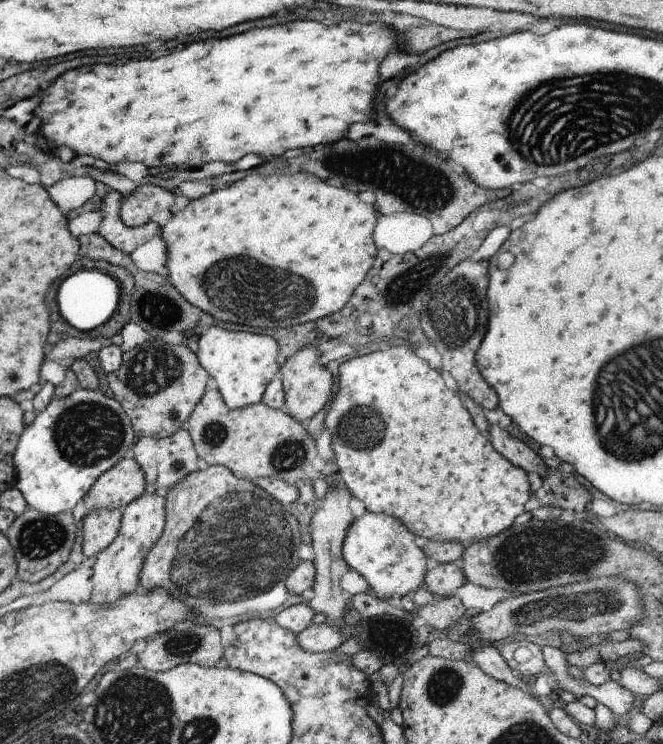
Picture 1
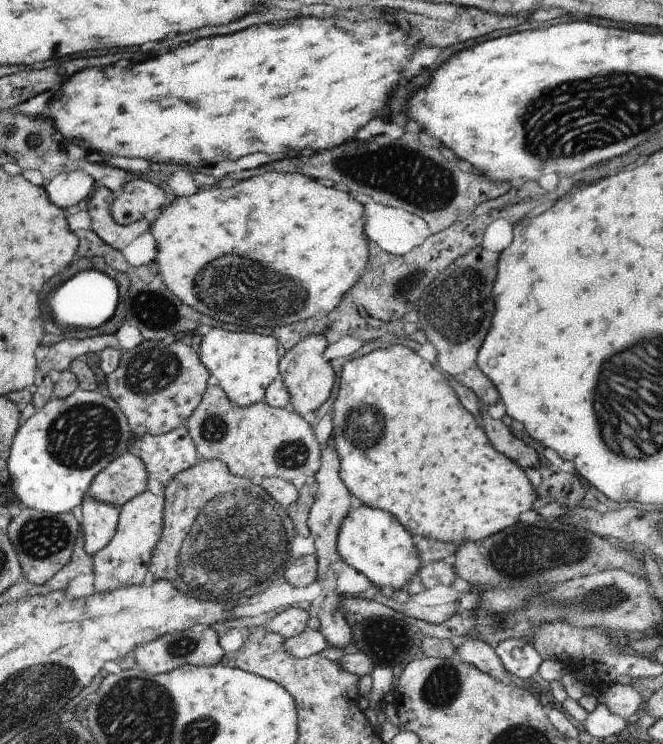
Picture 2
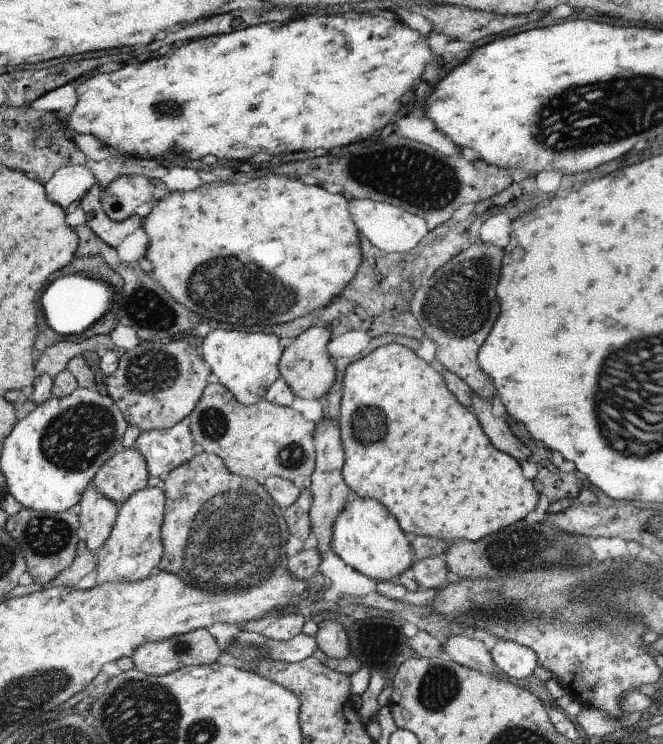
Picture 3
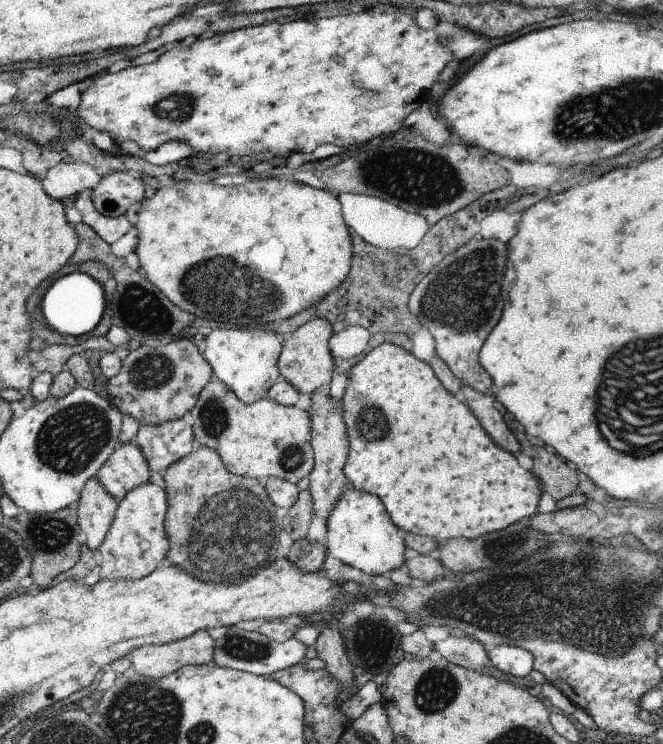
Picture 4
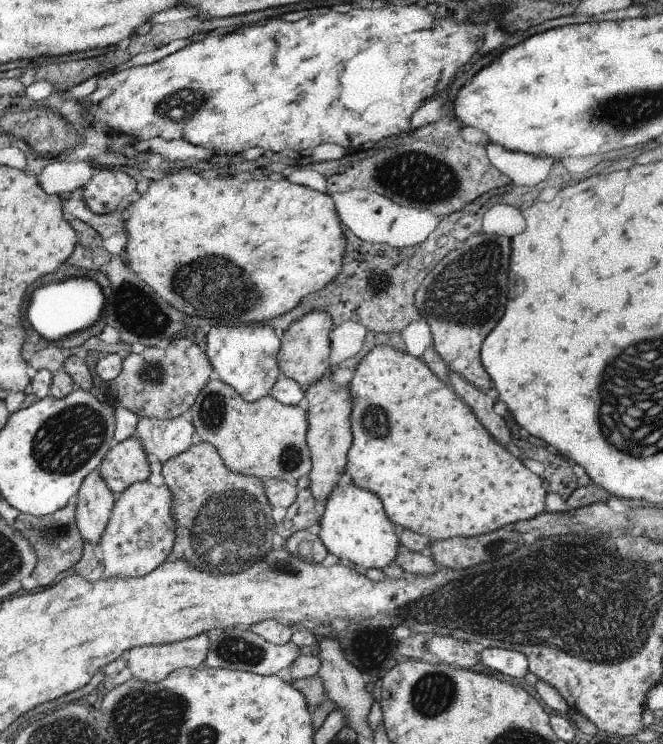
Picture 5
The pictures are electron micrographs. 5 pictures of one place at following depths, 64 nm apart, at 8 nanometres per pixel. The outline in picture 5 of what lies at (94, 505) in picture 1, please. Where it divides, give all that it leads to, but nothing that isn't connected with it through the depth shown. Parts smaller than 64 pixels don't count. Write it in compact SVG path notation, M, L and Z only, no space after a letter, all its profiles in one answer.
M129 436L127 440L113 446L97 468L113 496L119 496L131 484L145 482L151 474L143 444L137 436Z

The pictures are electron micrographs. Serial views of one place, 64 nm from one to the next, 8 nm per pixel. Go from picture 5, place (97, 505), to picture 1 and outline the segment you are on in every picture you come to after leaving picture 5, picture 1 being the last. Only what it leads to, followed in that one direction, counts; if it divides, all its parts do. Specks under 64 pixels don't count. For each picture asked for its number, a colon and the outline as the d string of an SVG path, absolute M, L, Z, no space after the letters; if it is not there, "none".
1: M85 510L79 530L83 534L83 554L85 558L95 558L105 550L117 536L121 526L121 510Z
2: M85 494L81 502L81 524L79 530L83 532L83 548L89 556L95 556L101 548L111 542L119 520L119 508L99 502Z
3: M93 482L83 490L79 500L79 526L81 538L91 552L99 550L99 546L103 546L103 542L107 540L117 512L119 506L107 496L103 496L93 486Z
4: M89 478L77 500L77 524L81 528L83 544L87 548L99 548L113 522L115 510L117 500L107 494L97 478Z

